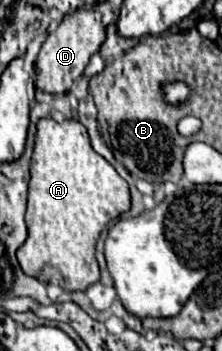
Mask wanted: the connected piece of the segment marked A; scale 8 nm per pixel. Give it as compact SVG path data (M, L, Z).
M44 117L36 125L36 143L30 161L30 183L28 183L28 239L18 249L18 261L26 275L32 275L44 283L58 283L66 291L84 291L92 283L100 281L98 263L94 257L96 241L102 229L116 219L120 213L130 207L130 191L128 183L116 173L116 169L94 149L90 147L90 139L86 127L76 119L54 121L52 117Z

